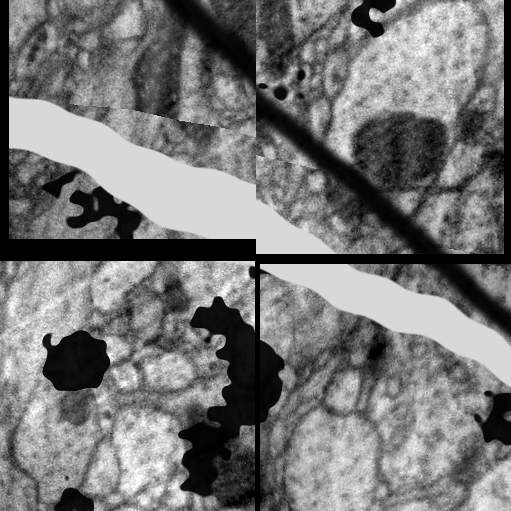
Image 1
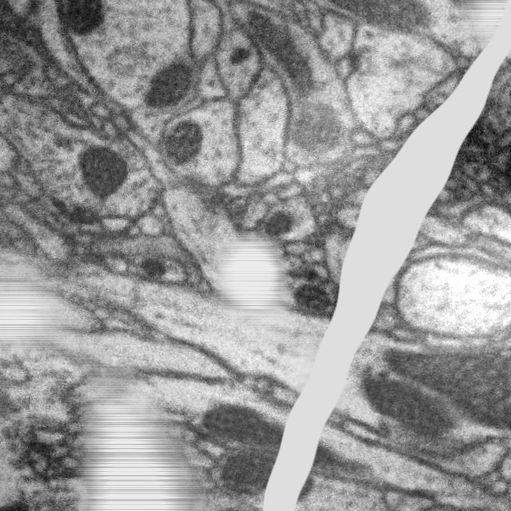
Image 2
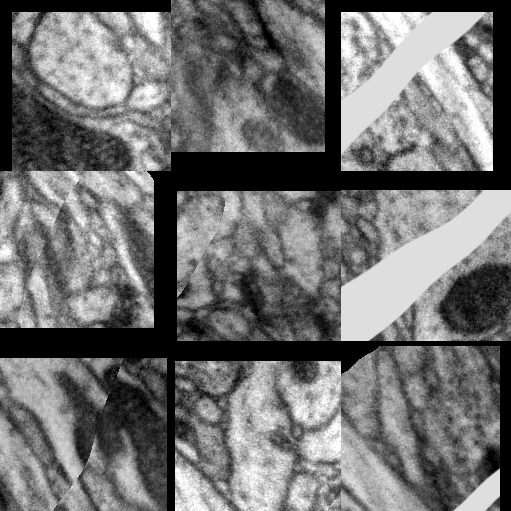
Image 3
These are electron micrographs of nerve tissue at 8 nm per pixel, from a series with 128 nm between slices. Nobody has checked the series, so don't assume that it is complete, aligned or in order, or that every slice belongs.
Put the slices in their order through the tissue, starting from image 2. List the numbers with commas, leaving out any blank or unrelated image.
2, 3, 1

